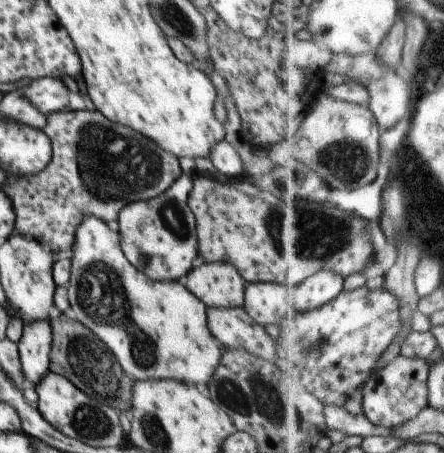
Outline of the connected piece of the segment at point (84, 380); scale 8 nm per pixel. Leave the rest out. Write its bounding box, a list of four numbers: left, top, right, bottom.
[49,313,135,414]

